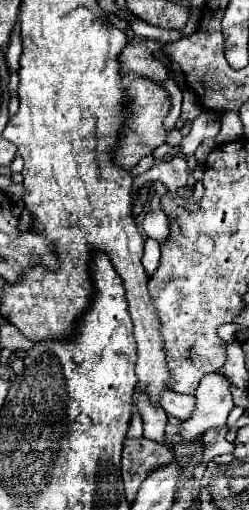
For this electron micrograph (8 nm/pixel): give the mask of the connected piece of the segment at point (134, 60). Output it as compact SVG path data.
M145 37L133 39L133 43L129 43L121 53L121 73L129 75L133 71L135 77L149 77L159 83L165 81L167 69L153 57L153 51L157 49L157 41Z

